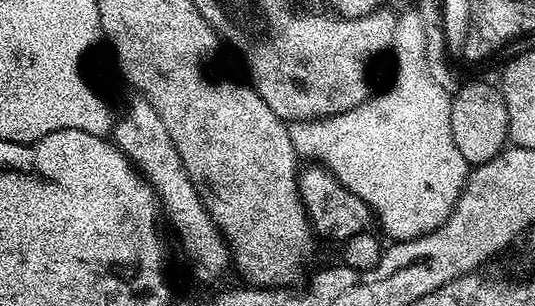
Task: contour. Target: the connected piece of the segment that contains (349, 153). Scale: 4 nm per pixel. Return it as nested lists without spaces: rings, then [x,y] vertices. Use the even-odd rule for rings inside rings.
[[[369,95],[363,99],[357,100],[353,109],[347,109],[341,113],[331,113],[328,117],[316,117],[313,121],[293,121],[288,126],[290,139],[294,143],[294,151],[297,158],[304,159],[309,157],[308,161],[319,163],[328,169],[346,188],[353,192],[358,198],[372,210],[372,216],[384,228],[383,236],[391,239],[393,242],[409,241],[415,237],[426,235],[434,231],[442,222],[452,213],[452,208],[456,206],[457,199],[460,198],[460,192],[464,190],[464,184],[470,172],[470,166],[466,159],[462,159],[462,151],[454,147],[454,135],[450,135],[450,113],[449,103],[451,98],[445,101],[376,101]]]

